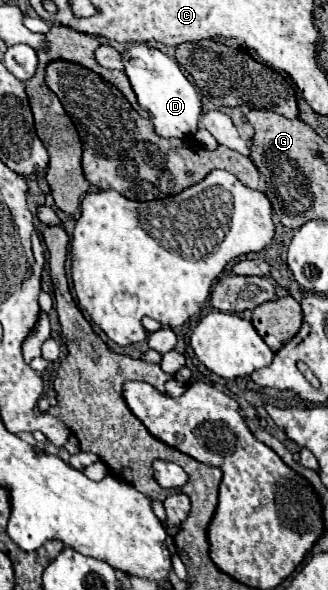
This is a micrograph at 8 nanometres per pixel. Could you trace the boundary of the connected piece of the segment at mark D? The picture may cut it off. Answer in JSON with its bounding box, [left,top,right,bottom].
[120,44,202,138]

